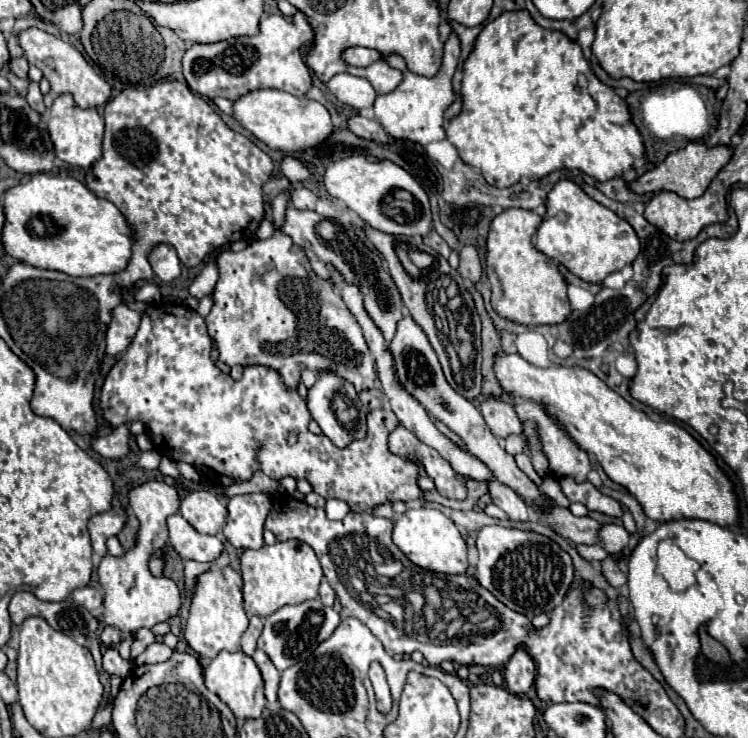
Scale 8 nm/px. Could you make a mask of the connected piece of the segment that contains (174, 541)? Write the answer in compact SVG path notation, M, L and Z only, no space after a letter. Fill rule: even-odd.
M172 514L168 518L168 530L170 530L170 544L182 558L210 562L216 560L224 550L220 538L196 532L188 524L188 520L184 520L180 514Z

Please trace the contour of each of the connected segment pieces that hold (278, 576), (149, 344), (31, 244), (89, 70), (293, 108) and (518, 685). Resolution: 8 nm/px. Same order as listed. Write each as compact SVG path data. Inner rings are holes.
M300 540L276 542L262 546L260 550L244 550L242 554L242 578L244 578L244 608L248 616L270 616L282 606L302 604L318 596L318 584L322 580L322 566L314 550Z
M174 302L148 306L142 314L140 330L128 346L128 352L110 368L102 386L100 404L104 410L104 418L112 426L134 422L136 418L142 420L152 432L156 452L172 460L184 460L192 464L204 478L218 486L246 482L258 468L262 468L262 472L272 480L280 480L284 476L292 476L296 480L306 478L316 494L324 498L344 500L352 512L368 512L386 502L408 502L422 498L422 490L418 486L418 464L388 450L388 434L396 426L400 426L392 410L370 412L366 438L356 440L340 450L324 434L316 436L308 430L310 412L304 398L298 394L298 390L288 390L276 370L268 366L246 366L244 376L240 380L234 380L212 362L210 352L212 340L206 332L204 320L196 314L196 310ZM290 432L298 436L298 442L294 446L286 444Z
M34 174L26 184L16 184L8 188L2 194L2 206L6 216L2 230L4 252L30 266L58 270L68 276L98 276L120 272L126 268L130 260L132 232L120 210L108 200L96 198L82 182L74 178L54 174Z
M28 28L18 34L18 42L24 50L26 60L44 72L44 78L50 82L54 96L70 92L80 108L98 108L110 100L110 84L100 74L96 74L94 68L86 62L86 58L66 40L52 36L40 28Z
M256 90L238 98L234 102L234 118L268 148L280 150L284 154L298 154L300 150L308 150L308 146L324 142L324 138L328 138L328 134L334 130L330 112L320 102L306 96L298 98L282 90Z
M520 644L518 650L508 660L508 664L504 666L504 682L506 682L506 688L512 694L518 694L518 696L528 694L528 690L534 684L534 672L536 672L534 660L528 654L528 648L524 644Z

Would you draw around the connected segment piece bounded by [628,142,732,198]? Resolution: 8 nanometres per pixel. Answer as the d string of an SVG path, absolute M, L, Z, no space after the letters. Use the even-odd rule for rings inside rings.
M690 142L688 146L672 152L666 156L666 160L662 164L658 164L654 170L634 178L632 182L628 182L628 188L636 194L648 194L648 192L674 192L682 198L698 198L706 192L708 184L712 182L712 178L722 170L722 166L730 160L732 150L726 146L716 146L716 148L708 148L706 144L698 144L698 142Z

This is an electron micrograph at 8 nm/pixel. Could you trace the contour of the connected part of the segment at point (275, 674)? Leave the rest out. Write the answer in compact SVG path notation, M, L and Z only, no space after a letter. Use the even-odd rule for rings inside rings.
M256 650L254 652L254 662L258 664L262 678L266 682L266 700L268 702L278 702L278 684L280 684L280 672L276 670L276 666L272 664L272 660L268 658L268 654L264 654L264 650Z

